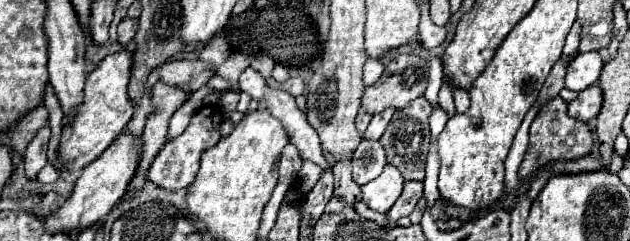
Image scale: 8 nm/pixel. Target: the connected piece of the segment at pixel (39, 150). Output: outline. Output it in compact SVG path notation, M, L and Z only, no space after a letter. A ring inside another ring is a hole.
M42 127L40 133L30 141L26 153L24 153L24 173L28 179L36 179L38 171L48 163L46 149L50 141L50 127Z

